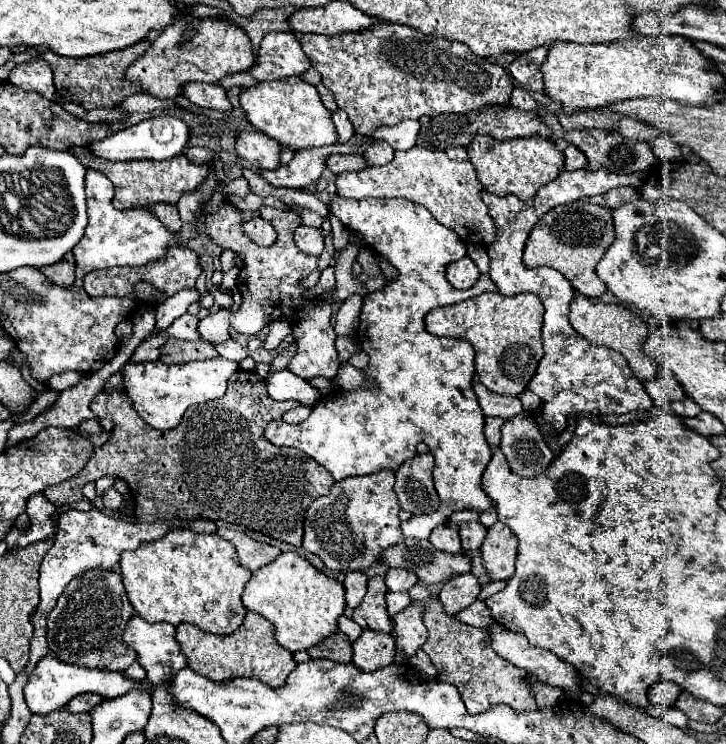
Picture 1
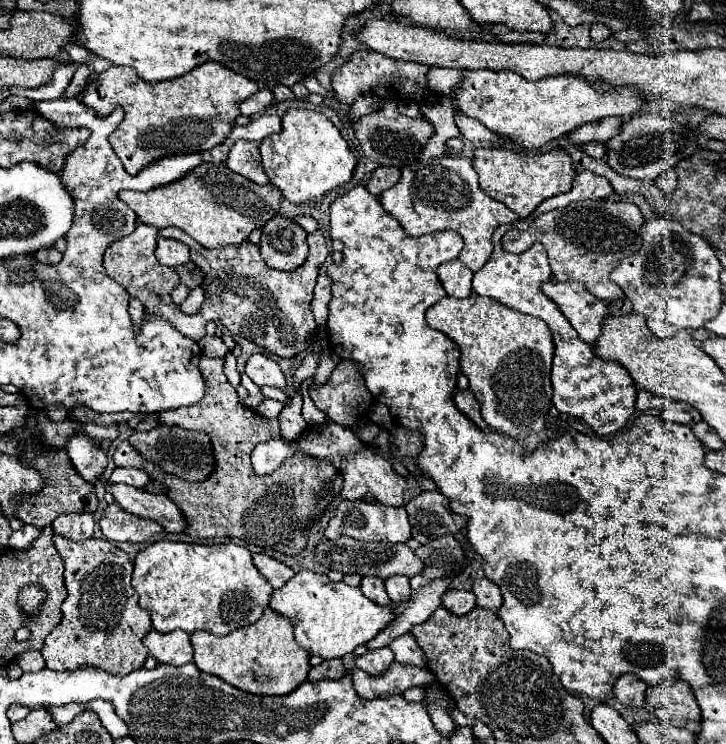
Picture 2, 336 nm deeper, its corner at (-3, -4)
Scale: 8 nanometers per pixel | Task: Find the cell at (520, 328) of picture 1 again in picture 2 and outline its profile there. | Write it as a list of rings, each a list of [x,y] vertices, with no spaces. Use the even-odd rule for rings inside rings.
[[[471,294],[467,298],[451,298],[445,296],[437,304],[427,310],[427,324],[443,334],[447,334],[461,350],[461,372],[469,378],[469,388],[475,394],[477,402],[481,404],[483,420],[495,428],[497,432],[519,440],[529,434],[537,434],[545,428],[545,416],[551,408],[551,360],[553,360],[553,338],[549,326],[539,320],[531,318],[523,312],[517,312],[495,298]]]

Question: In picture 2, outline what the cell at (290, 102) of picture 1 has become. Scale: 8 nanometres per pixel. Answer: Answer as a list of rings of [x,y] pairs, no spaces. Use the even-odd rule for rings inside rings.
[[[291,108],[281,118],[281,130],[267,136],[261,146],[261,164],[267,170],[271,184],[275,184],[285,200],[293,204],[319,202],[325,192],[351,180],[355,156],[349,152],[347,142],[321,112]]]

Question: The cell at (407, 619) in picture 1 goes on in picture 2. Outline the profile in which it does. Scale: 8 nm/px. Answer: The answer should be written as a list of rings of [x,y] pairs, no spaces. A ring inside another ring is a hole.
[[[393,662],[387,672],[379,676],[363,674],[363,670],[357,670],[357,666],[351,670],[353,686],[359,696],[373,700],[373,698],[389,698],[393,694],[403,694],[411,686],[429,686],[433,682],[433,674],[425,668],[417,666],[403,666],[399,662]]]

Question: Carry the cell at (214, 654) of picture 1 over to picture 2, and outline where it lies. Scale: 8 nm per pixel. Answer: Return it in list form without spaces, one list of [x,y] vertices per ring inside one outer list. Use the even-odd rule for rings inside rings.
[[[267,608],[255,624],[239,628],[227,636],[217,636],[211,632],[193,632],[191,644],[195,648],[193,662],[199,670],[215,674],[231,686],[251,694],[285,696],[307,680],[307,672],[311,668],[309,652],[295,642],[293,622],[273,612],[271,608]]]

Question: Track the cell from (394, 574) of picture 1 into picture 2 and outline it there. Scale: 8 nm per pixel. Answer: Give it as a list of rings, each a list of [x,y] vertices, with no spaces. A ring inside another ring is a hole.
[[[393,576],[385,580],[385,590],[389,594],[389,598],[399,604],[401,600],[409,598],[411,594],[411,586],[409,586],[409,578],[407,576]]]

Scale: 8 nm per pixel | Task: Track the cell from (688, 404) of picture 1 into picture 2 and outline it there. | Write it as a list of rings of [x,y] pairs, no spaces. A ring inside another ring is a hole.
[[[671,400],[671,402],[661,410],[661,416],[663,416],[665,420],[679,422],[679,424],[687,424],[687,426],[693,426],[695,422],[701,420],[701,414],[699,414],[693,406],[685,404],[685,402],[675,402],[675,400]]]

